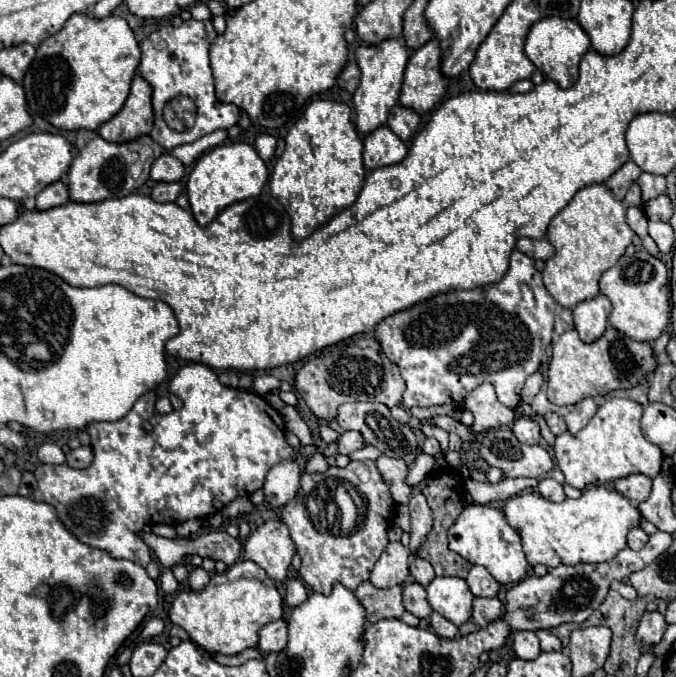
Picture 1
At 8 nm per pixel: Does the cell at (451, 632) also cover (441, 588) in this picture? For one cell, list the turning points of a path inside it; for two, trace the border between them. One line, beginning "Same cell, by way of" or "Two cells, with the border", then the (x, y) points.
Two cells, with the border (433, 612), (437, 612), (439, 613), (439, 615), (443, 615), (445, 619), (448, 619), (449, 621), (451, 621), (451, 623), (454, 623), (459, 628)

